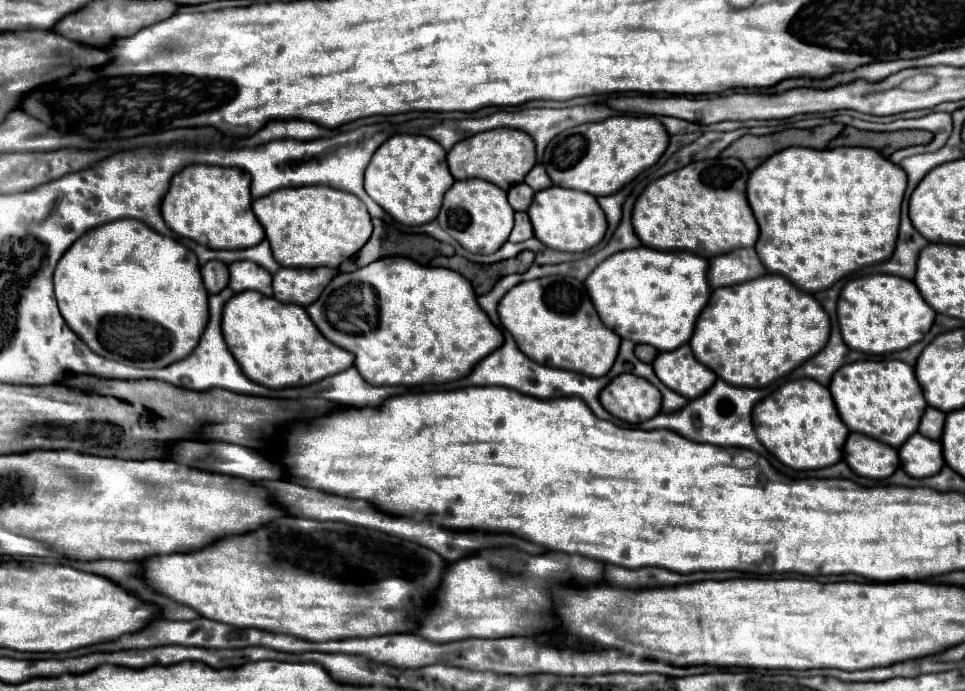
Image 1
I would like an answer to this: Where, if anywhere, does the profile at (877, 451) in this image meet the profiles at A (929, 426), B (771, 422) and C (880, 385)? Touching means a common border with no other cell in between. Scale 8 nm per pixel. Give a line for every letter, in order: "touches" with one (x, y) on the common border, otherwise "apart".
A: apart
B: touches (843, 445)
C: touches (875, 438)

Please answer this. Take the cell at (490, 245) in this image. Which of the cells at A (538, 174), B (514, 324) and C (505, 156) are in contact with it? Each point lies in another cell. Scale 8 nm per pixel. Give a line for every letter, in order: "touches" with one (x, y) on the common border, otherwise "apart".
A: apart
B: apart
C: touches (483, 179)

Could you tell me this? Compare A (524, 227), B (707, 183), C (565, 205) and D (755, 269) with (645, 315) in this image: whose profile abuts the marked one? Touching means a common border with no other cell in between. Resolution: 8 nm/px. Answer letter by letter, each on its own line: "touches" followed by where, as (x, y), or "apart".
A: apart
B: touches (675, 250)
C: apart
D: touches (706, 275)

